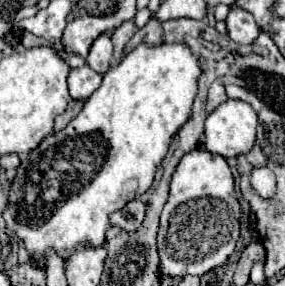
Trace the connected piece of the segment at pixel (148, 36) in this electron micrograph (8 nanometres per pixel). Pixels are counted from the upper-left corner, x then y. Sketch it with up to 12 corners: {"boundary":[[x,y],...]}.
{"boundary":[[159,19],[149,23],[131,37],[125,53],[143,43],[157,45],[163,41]]}

